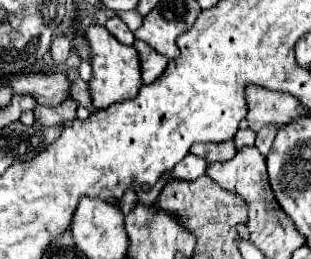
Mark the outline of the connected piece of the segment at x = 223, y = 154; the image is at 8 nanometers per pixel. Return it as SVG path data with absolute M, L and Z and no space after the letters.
M229 139L229 141L223 141L221 145L213 145L213 143L201 145L201 143L197 143L197 145L193 145L191 153L207 159L207 163L215 163L215 161L227 161L227 159L231 159L237 153L237 149L235 149L233 139Z

